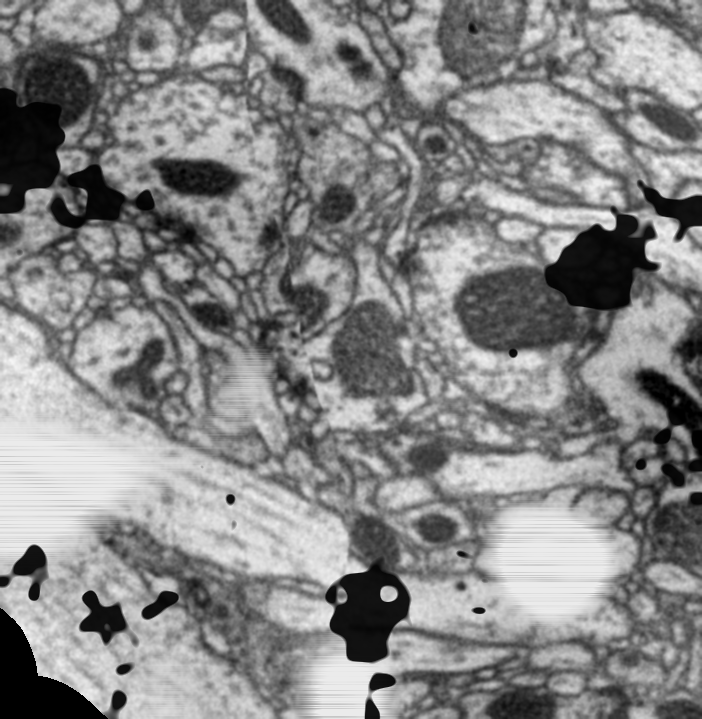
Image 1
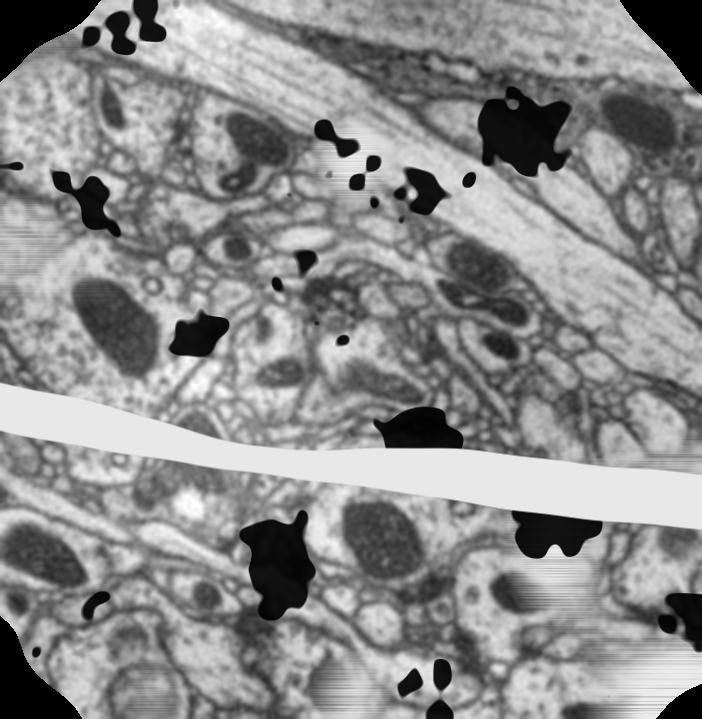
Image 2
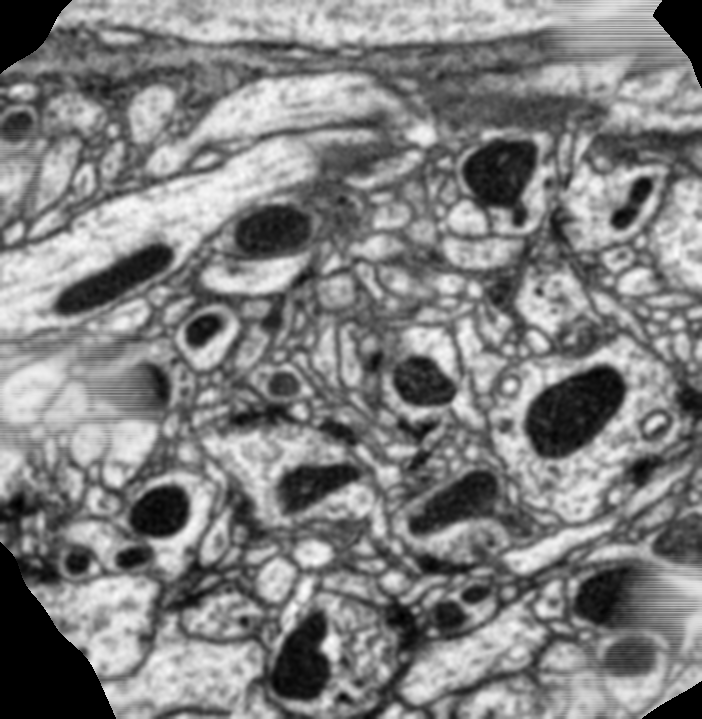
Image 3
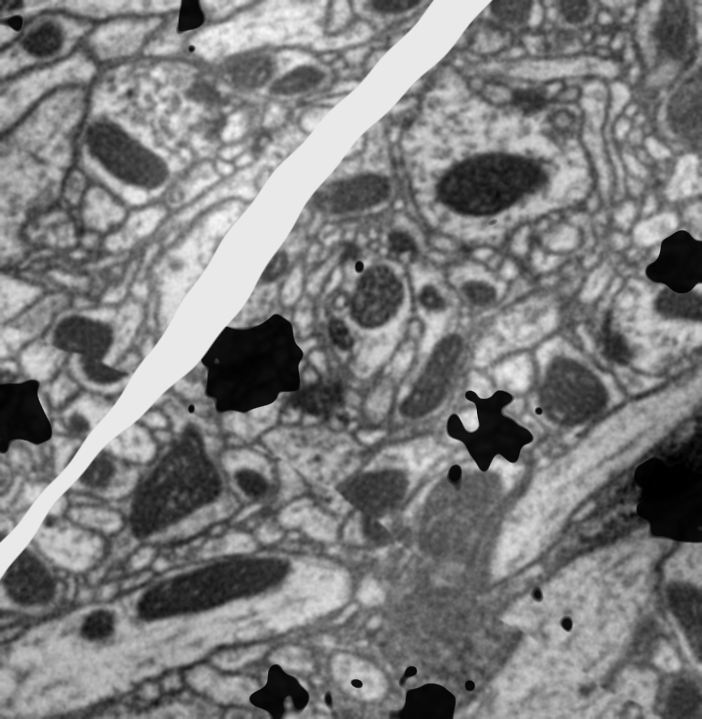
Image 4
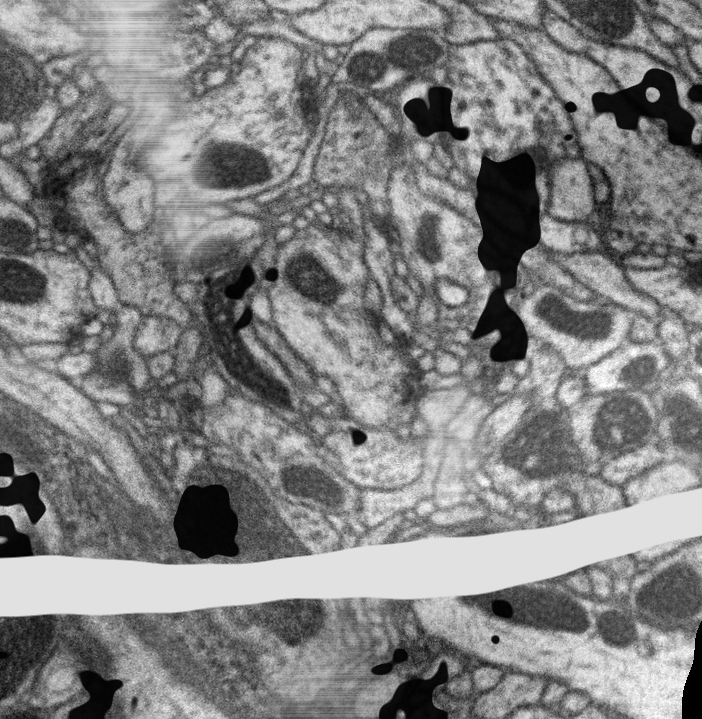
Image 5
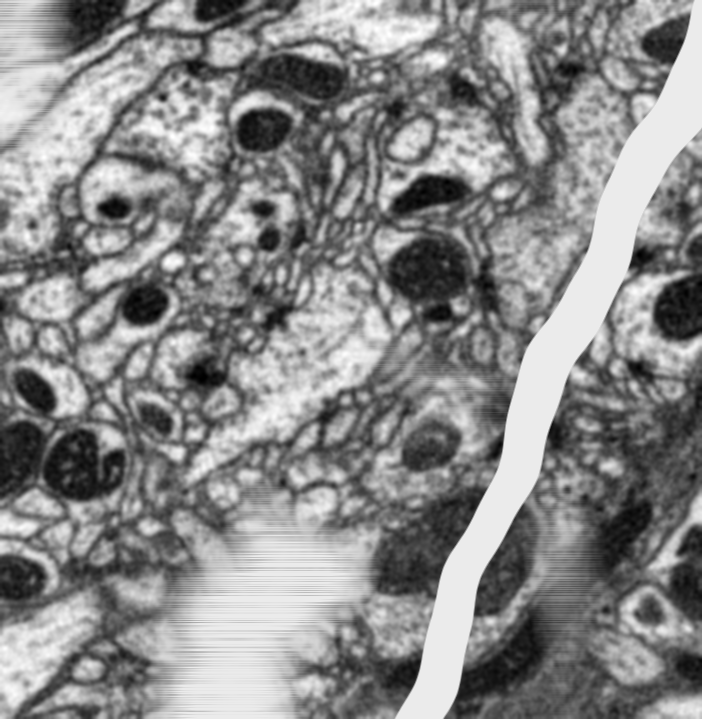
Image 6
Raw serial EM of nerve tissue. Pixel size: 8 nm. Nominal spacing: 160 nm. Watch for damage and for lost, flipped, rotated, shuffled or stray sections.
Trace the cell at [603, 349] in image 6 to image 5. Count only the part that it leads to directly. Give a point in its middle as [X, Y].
[100, 287]

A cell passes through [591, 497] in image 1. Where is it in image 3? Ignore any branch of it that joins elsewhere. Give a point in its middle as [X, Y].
[70, 407]

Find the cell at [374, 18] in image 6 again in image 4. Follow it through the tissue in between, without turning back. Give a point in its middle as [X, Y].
[294, 17]

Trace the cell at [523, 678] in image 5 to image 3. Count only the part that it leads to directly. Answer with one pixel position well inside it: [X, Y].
[52, 183]

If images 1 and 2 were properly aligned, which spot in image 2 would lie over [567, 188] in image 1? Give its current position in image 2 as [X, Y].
[331, 661]

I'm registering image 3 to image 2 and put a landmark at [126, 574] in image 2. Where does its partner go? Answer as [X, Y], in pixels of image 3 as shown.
[519, 606]

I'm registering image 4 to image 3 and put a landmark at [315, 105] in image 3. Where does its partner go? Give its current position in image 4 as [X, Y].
[467, 567]

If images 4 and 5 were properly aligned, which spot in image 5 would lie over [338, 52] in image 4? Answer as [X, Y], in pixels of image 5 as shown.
[344, 46]

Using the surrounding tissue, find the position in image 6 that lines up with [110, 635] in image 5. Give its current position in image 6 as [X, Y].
[620, 597]

